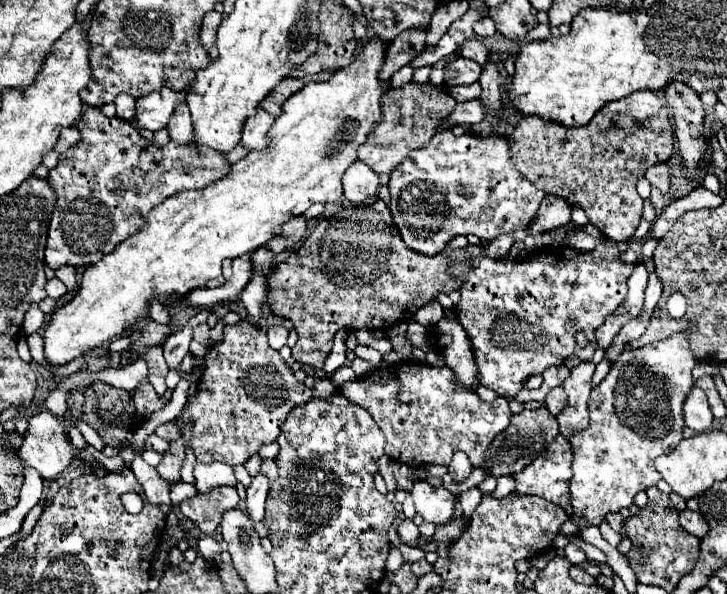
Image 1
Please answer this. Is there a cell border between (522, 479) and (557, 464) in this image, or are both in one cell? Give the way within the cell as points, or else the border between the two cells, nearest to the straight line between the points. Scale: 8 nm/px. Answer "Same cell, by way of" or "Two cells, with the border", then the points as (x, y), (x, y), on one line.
Same cell, by way of (540, 476)

